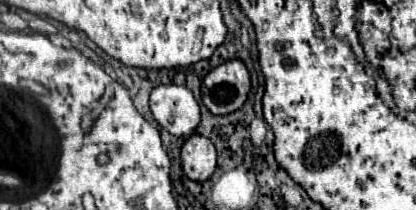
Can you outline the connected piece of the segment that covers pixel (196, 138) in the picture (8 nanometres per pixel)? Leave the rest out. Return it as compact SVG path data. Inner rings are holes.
M193 133L185 139L181 147L181 167L189 179L199 183L207 181L215 171L215 161L217 153L207 137Z

